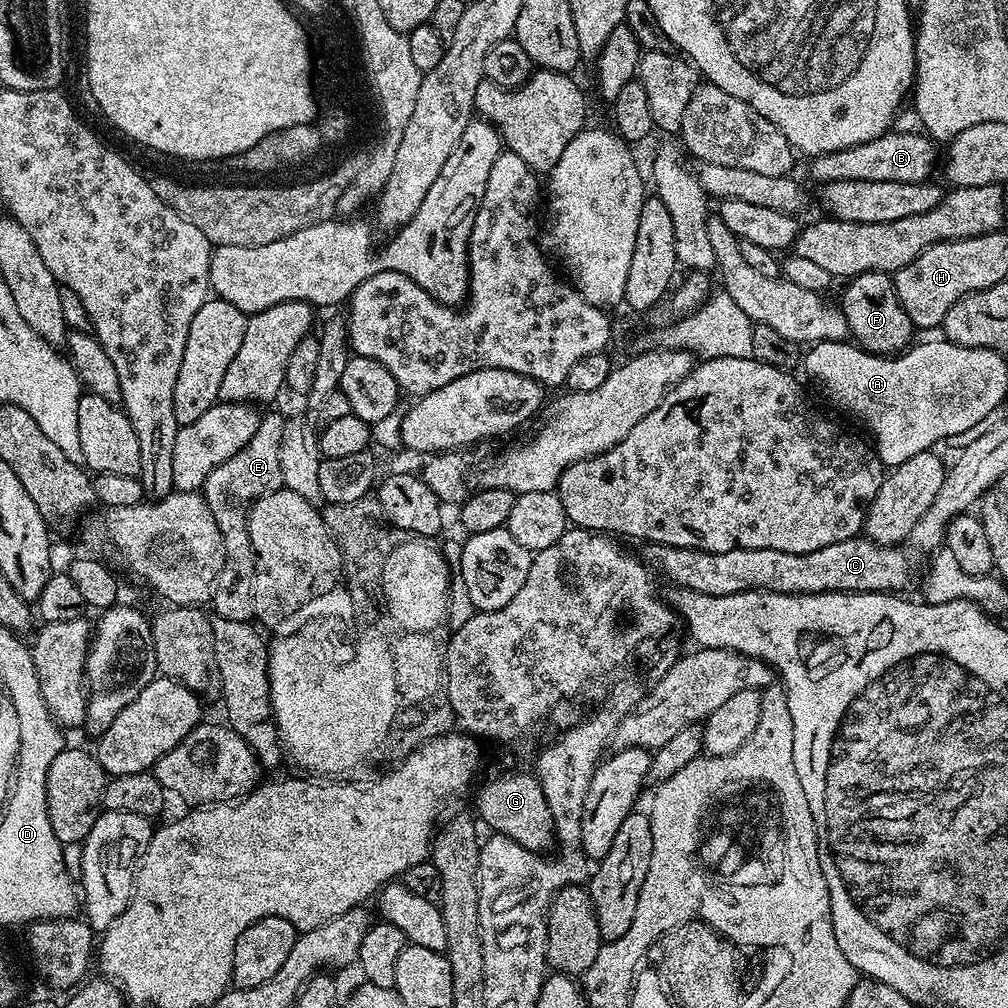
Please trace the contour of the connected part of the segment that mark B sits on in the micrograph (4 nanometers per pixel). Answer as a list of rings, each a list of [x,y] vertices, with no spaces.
[[[889,130],[884,133],[883,136],[874,138],[870,142],[862,142],[858,146],[850,146],[846,150],[838,150],[837,152],[831,152],[830,154],[822,154],[821,156],[811,157],[810,164],[812,164],[812,176],[816,179],[816,182],[825,184],[826,182],[838,182],[839,180],[845,180],[846,182],[922,182],[923,180],[929,179],[933,174],[932,171],[937,171],[938,168],[938,156],[936,160],[936,148],[938,148],[937,141],[933,140],[931,136],[927,134],[921,134],[919,131],[916,132],[896,132],[897,130]]]

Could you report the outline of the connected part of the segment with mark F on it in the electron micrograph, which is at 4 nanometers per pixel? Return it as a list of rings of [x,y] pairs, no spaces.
[[[863,272],[847,281],[838,307],[844,313],[851,339],[876,356],[893,357],[913,343],[914,329],[896,293],[895,279],[887,272]]]

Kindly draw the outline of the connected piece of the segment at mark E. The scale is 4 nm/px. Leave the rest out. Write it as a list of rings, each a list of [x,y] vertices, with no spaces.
[[[265,411],[261,415],[260,425],[254,438],[250,438],[250,442],[246,442],[246,446],[242,446],[242,450],[238,450],[234,458],[226,458],[222,466],[213,470],[210,478],[206,478],[202,489],[204,500],[210,506],[214,520],[218,522],[218,530],[222,530],[224,547],[222,570],[218,574],[216,583],[212,585],[210,608],[215,615],[230,618],[234,622],[249,622],[256,615],[252,601],[256,555],[248,533],[248,517],[244,514],[236,516],[236,504],[251,505],[252,501],[260,496],[265,496],[268,492],[277,492],[279,488],[284,487],[281,447],[285,419],[285,413]]]

